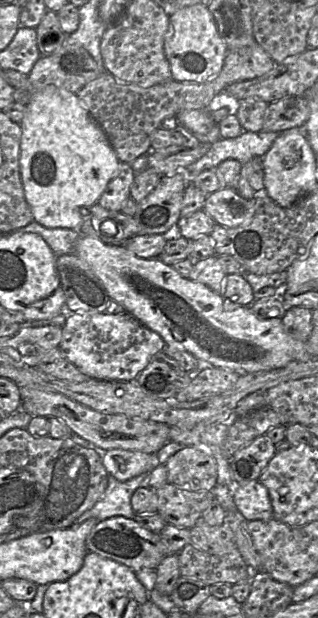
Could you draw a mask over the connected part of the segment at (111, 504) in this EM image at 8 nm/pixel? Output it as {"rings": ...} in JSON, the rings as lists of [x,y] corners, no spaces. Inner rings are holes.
{"rings":[[[145,473],[121,482],[109,475],[108,486],[103,496],[74,523],[82,523],[90,518],[101,521],[114,516],[133,519],[136,513],[131,506],[132,495],[138,488],[147,486],[147,478],[148,474]]]}

